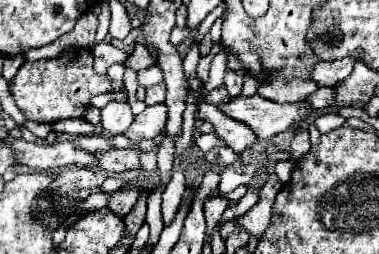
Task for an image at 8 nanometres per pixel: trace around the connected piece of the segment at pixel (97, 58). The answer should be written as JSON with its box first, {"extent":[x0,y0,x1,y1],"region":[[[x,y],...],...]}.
{"extent":[92,41,128,73],"region":[[[106,41],[96,43],[92,53],[94,53],[94,69],[98,73],[106,73],[106,67],[110,67],[112,63],[128,59],[128,53],[124,53],[122,49],[118,49],[118,47],[114,47],[114,45],[106,43]]]}

